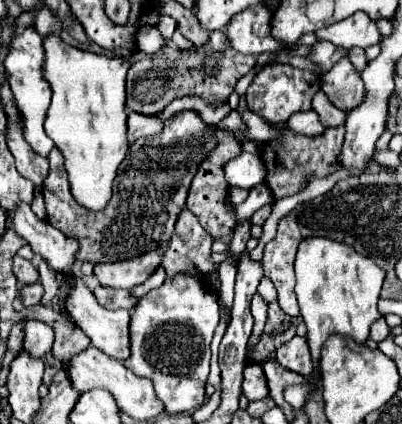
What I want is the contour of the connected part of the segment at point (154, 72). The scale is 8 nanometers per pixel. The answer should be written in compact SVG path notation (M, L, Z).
M211 31L209 45L191 53L167 43L163 47L163 57L141 59L131 65L127 75L127 107L131 111L155 115L161 113L173 99L183 95L201 95L209 101L227 101L229 93L235 89L235 83L253 67L255 57L235 51L225 31Z

